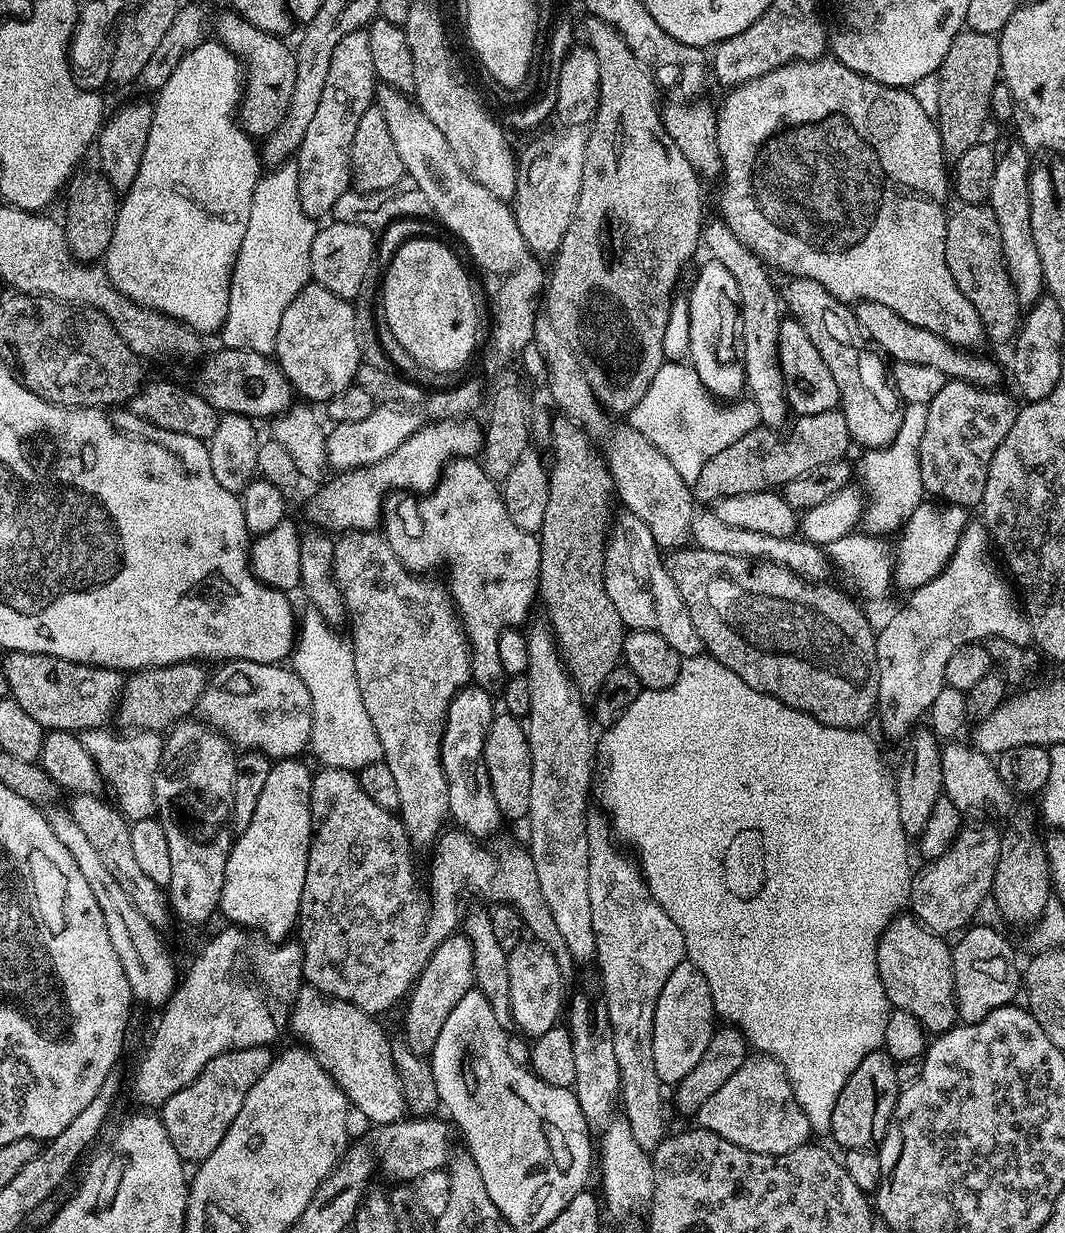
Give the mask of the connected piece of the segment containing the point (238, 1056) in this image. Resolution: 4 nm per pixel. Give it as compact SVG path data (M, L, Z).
M267 1047L238 1048L230 1052L218 1054L208 1065L178 1094L174 1094L159 1109L158 1115L166 1126L166 1134L170 1134L170 1142L174 1142L174 1150L178 1150L181 1160L199 1162L205 1160L214 1150L218 1150L218 1142L226 1138L226 1130L230 1130L230 1122L238 1118L238 1110L242 1110L242 1102L246 1102L246 1094L250 1094L250 1086L266 1074L266 1070L274 1059Z

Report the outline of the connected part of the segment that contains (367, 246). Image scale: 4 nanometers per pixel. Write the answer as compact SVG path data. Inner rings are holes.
M328 222L321 227L314 238L314 246L310 246L310 266L312 280L326 286L343 300L355 301L355 296L364 288L368 280L368 271L374 268L374 257L377 254L378 240L373 229L363 228L358 224L337 224Z

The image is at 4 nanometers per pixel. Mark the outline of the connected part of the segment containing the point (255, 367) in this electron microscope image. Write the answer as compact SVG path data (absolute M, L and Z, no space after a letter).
M221 347L219 351L199 365L201 368L200 385L198 385L199 393L210 406L216 408L218 413L233 412L261 422L260 420L275 418L292 407L294 389L271 355L254 350L225 347Z

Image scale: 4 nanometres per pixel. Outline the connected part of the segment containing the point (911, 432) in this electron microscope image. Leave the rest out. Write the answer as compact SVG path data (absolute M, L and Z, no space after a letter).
M904 404L902 426L898 426L898 434L894 437L894 442L890 442L884 448L869 448L863 453L865 484L863 487L866 489L866 507L862 528L869 536L887 537L888 532L899 533L910 518L910 514L914 514L916 507L925 503L926 493L922 486L922 470L920 469L920 443L922 433L926 431L927 409L926 404Z

